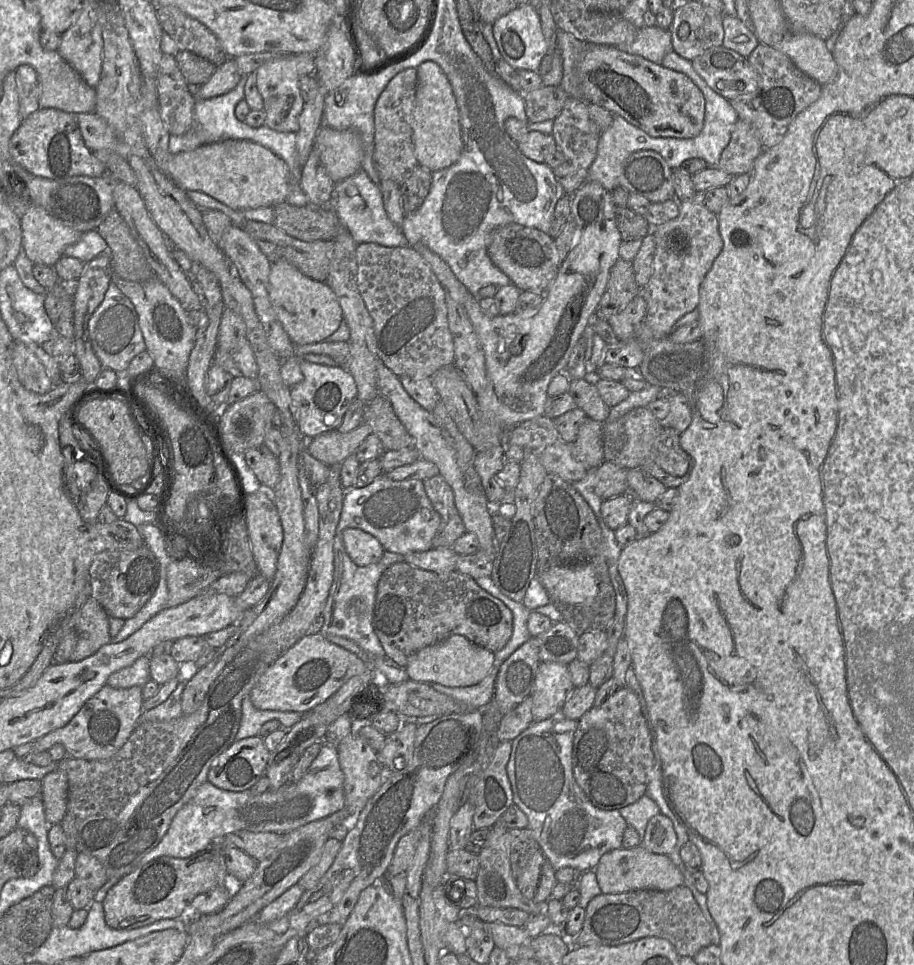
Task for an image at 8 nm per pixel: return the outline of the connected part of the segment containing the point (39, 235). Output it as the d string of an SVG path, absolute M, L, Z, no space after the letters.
M31 202L22 210L20 222L22 249L34 265L54 266L64 250L83 234Z

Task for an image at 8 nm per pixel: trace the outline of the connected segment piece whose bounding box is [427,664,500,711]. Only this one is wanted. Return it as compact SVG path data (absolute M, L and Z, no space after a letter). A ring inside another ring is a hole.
M493 664L488 675L479 683L467 687L446 687L438 683L427 683L434 690L446 694L462 703L467 711L483 709L494 695L495 680L499 665Z

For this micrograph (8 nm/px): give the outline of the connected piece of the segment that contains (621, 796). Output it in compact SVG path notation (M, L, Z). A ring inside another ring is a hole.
M628 686L620 687L602 705L593 706L578 720L572 766L577 784L592 804L602 810L619 810L645 795L654 754L639 698Z

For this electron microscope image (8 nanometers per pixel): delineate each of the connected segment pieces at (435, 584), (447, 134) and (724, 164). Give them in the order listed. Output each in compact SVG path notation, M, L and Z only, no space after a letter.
M405 562L392 564L382 573L376 588L372 625L385 654L401 667L407 665L409 656L415 652L452 635L462 635L496 653L509 641L513 630L511 611L470 576L456 570L447 573L426 571Z
M425 61L417 67L412 130L414 153L418 164L431 173L453 165L460 157L463 147L459 109L451 83L442 68L433 61Z
M738 119L718 164L711 167L717 167L731 176L750 174L754 162L763 150L754 129L747 122Z

